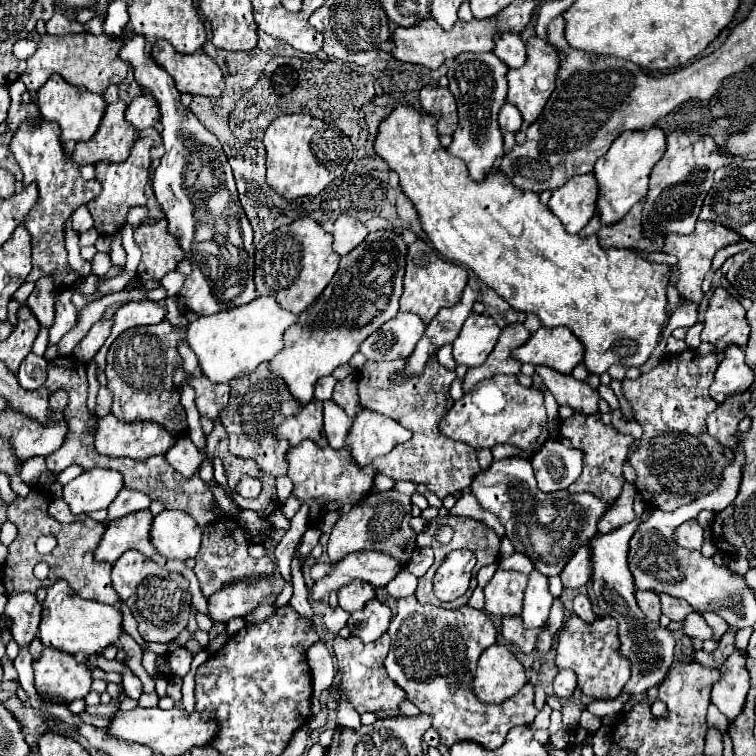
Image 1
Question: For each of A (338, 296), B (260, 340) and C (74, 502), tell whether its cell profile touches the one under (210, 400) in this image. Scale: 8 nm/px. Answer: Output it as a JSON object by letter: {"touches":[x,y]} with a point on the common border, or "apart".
{"A":"apart","B":{"touches":[210,380]},"C":"apart"}

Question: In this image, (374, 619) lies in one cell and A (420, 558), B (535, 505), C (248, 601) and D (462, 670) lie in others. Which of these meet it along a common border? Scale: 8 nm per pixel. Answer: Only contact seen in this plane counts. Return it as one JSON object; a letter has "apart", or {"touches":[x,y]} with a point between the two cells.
{"A":"apart","B":"apart","C":"apart","D":{"touches":[389,624]}}

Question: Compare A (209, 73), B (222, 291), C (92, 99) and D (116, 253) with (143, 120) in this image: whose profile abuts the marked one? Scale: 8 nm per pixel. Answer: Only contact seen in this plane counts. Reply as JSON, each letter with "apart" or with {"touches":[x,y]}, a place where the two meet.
{"A":"apart","B":{"touches":[157,106]},"C":"apart","D":"apart"}

